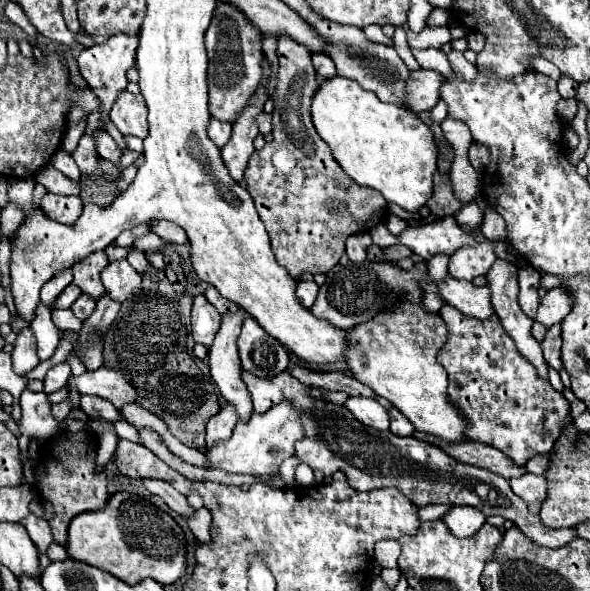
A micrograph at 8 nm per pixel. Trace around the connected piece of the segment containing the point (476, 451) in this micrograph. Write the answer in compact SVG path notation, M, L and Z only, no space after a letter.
M415 432L415 438L421 438L421 440L427 440L431 444L437 444L441 446L443 450L447 450L447 454L451 454L455 460L461 460L461 462L467 462L467 464L473 464L473 466L481 466L481 468L487 468L503 478L519 478L523 474L527 474L525 466L517 466L509 456L505 456L501 450L493 448L493 446L487 446L487 444L475 444L475 442L461 442L459 446L449 446L447 442L439 442L437 438L431 438L429 434L423 434L423 432Z

